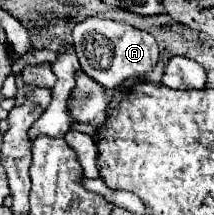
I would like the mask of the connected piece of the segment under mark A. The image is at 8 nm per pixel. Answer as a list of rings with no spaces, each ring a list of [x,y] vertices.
[[[89,17],[75,25],[71,37],[73,37],[73,47],[79,57],[81,69],[89,77],[99,81],[105,89],[119,89],[133,75],[149,73],[159,61],[155,37],[125,23]]]

